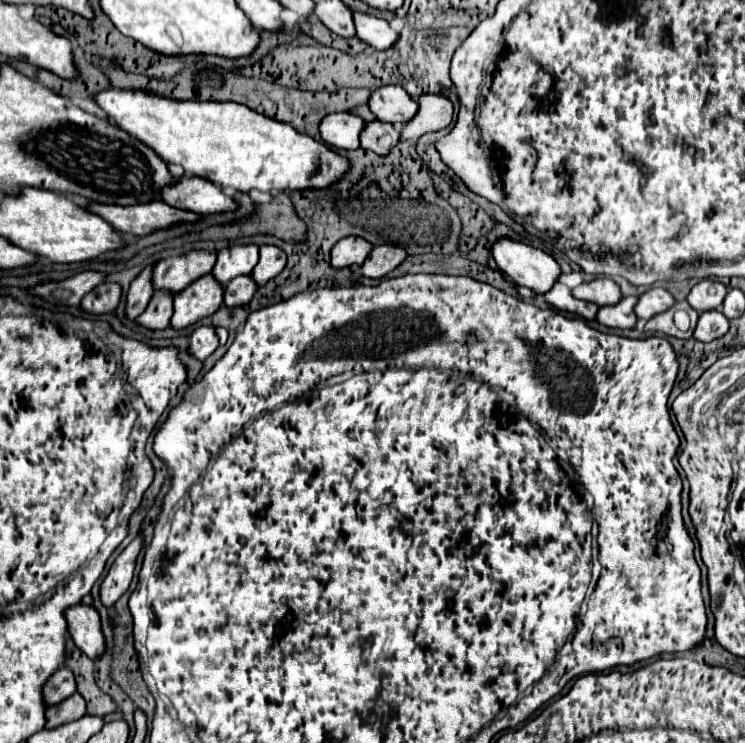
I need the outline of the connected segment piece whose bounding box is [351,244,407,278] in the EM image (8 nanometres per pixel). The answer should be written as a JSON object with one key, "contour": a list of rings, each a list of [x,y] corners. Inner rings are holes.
{"contour":[[[391,244],[375,246],[371,250],[371,254],[367,256],[367,260],[363,262],[363,266],[357,266],[357,268],[351,266],[351,270],[365,278],[383,278],[393,268],[397,268],[405,260],[405,256],[407,256],[407,252],[403,248],[397,248]]]}

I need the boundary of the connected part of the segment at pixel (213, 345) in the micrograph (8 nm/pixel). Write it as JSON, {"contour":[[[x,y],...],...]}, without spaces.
{"contour":[[[199,326],[191,334],[187,352],[193,358],[197,358],[197,360],[203,362],[207,356],[211,356],[217,350],[217,346],[219,346],[219,340],[217,340],[215,328],[211,328],[211,326]]]}

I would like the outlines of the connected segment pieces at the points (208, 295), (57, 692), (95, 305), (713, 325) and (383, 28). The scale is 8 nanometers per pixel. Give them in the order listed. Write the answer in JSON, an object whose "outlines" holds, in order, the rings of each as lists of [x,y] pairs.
{"outlines":[[[[207,274],[203,276],[203,280],[195,280],[195,284],[187,288],[187,292],[179,292],[179,296],[175,296],[171,328],[183,330],[187,326],[193,326],[195,322],[211,316],[221,304],[223,286],[215,284],[215,278]]],[[[67,668],[57,670],[43,686],[43,702],[47,706],[55,706],[59,702],[63,702],[65,698],[69,698],[71,694],[75,694],[75,680],[71,680],[71,672],[67,672]]],[[[99,284],[81,300],[81,310],[95,316],[109,314],[117,308],[119,298],[121,298],[119,284]]],[[[715,310],[715,312],[699,314],[699,322],[697,322],[697,328],[695,328],[693,336],[699,342],[711,342],[711,340],[721,338],[727,330],[729,330],[729,320],[725,318],[723,312]]],[[[353,10],[353,22],[355,22],[355,32],[359,34],[359,38],[367,44],[371,44],[377,50],[385,50],[391,44],[395,44],[395,40],[399,38],[399,34],[389,26],[387,20],[381,20],[377,16]]]]}

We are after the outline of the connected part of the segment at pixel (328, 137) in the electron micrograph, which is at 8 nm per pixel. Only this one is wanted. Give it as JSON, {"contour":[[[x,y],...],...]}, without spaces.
{"contour":[[[337,112],[323,118],[321,124],[321,138],[323,142],[343,148],[343,150],[357,150],[359,148],[359,134],[367,126],[365,120],[351,112]]]}

